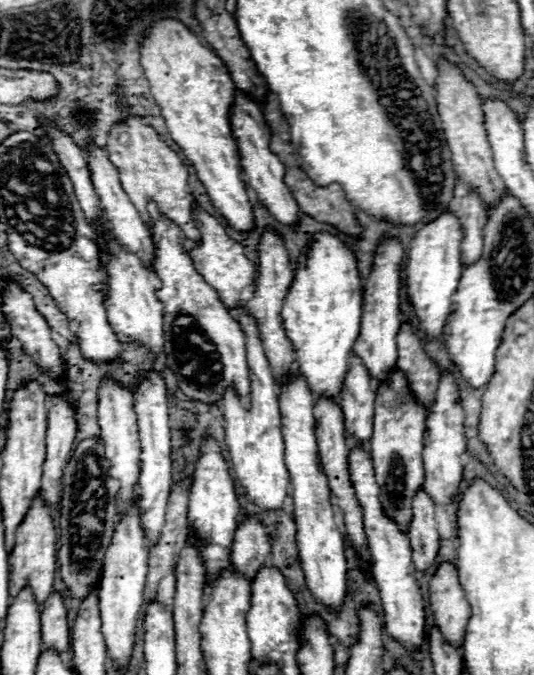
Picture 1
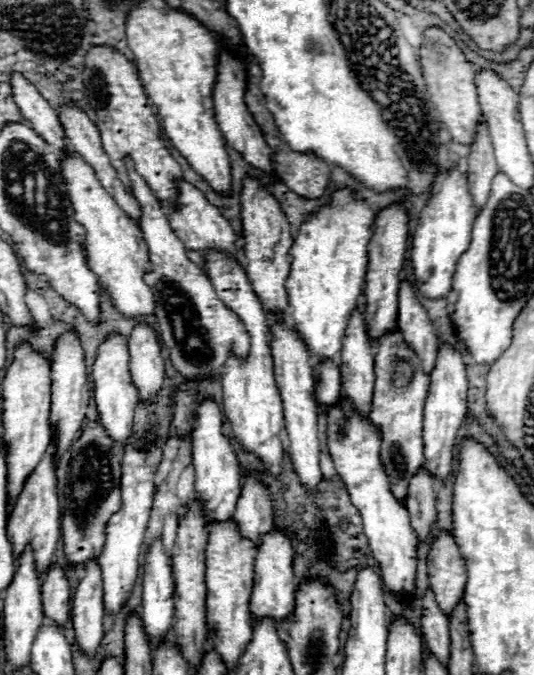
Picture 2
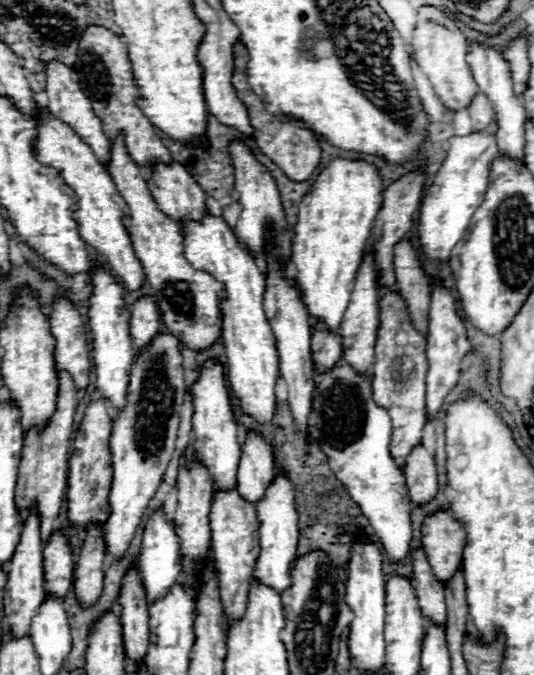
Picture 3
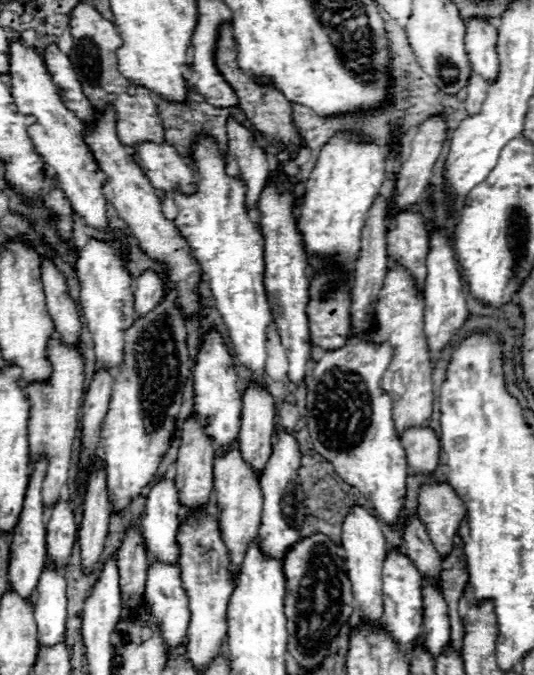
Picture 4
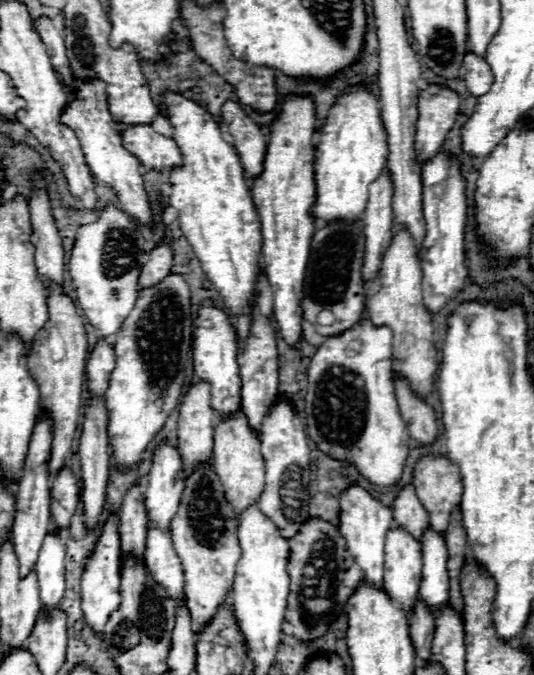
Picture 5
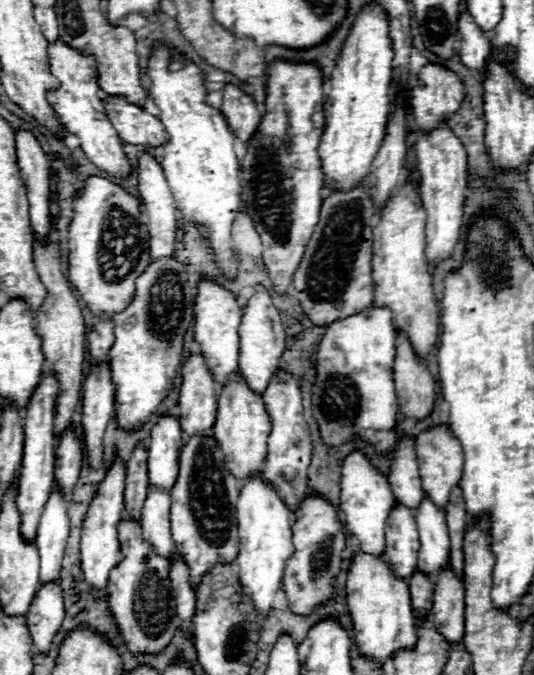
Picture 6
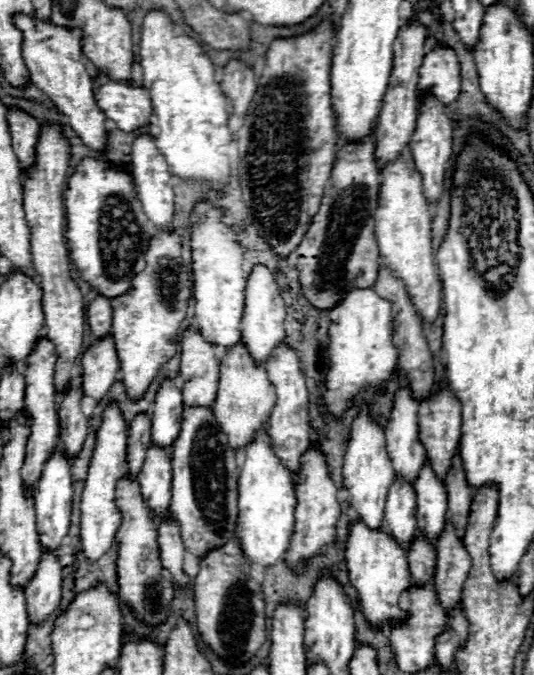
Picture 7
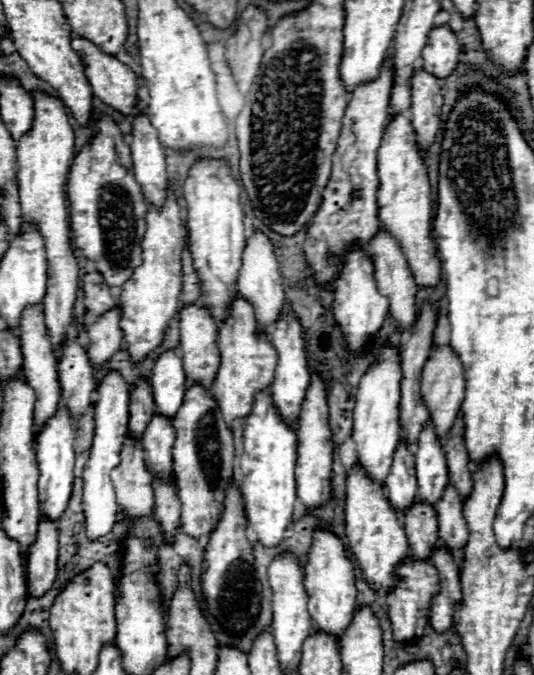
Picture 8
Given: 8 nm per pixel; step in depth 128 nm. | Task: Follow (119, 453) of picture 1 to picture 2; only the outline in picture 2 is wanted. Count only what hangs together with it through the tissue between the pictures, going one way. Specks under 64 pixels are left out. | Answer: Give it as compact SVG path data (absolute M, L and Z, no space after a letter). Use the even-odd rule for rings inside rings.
M114 334L112 338L106 338L98 346L96 360L92 366L92 382L94 382L94 398L96 398L100 420L104 422L106 430L114 440L124 442L132 430L134 408L138 402L138 390L128 370L128 340L124 336Z

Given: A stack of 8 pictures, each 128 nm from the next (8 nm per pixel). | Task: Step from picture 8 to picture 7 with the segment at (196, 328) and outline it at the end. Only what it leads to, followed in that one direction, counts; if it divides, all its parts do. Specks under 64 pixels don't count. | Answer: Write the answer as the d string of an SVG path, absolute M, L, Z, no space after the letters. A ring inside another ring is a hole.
M186 328L180 340L182 362L180 382L184 394L184 406L210 406L218 388L220 362L216 358L216 346L206 342L200 330Z

